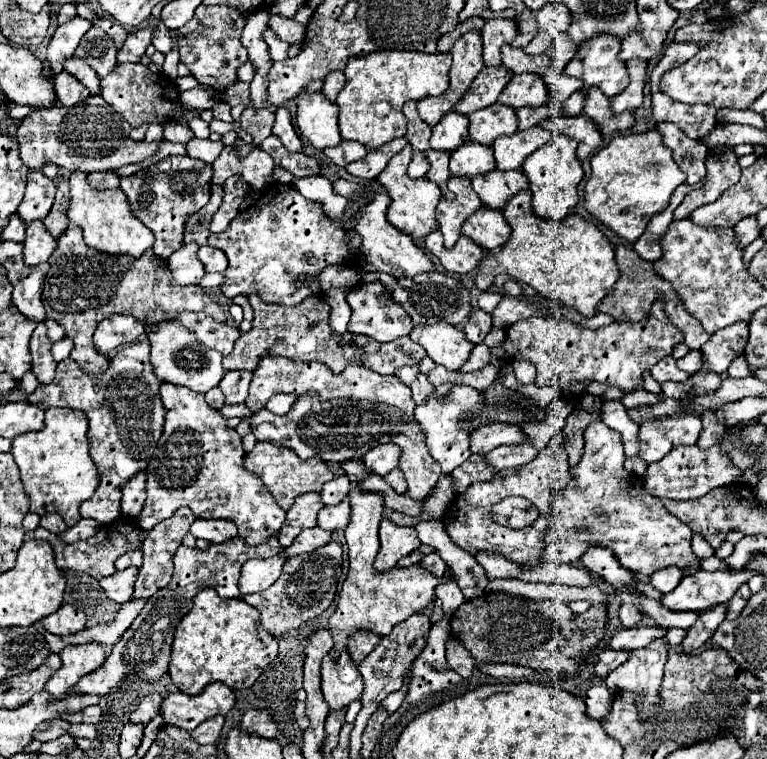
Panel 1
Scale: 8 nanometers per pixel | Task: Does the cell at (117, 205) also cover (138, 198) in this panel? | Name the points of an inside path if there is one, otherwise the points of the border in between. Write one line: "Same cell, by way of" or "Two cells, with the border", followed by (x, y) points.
Two cells, with the border (120, 188), (125, 192), (125, 195), (127, 195), (127, 199), (132, 214), (139, 221), (142, 221), (153, 232), (154, 243), (152, 248)

